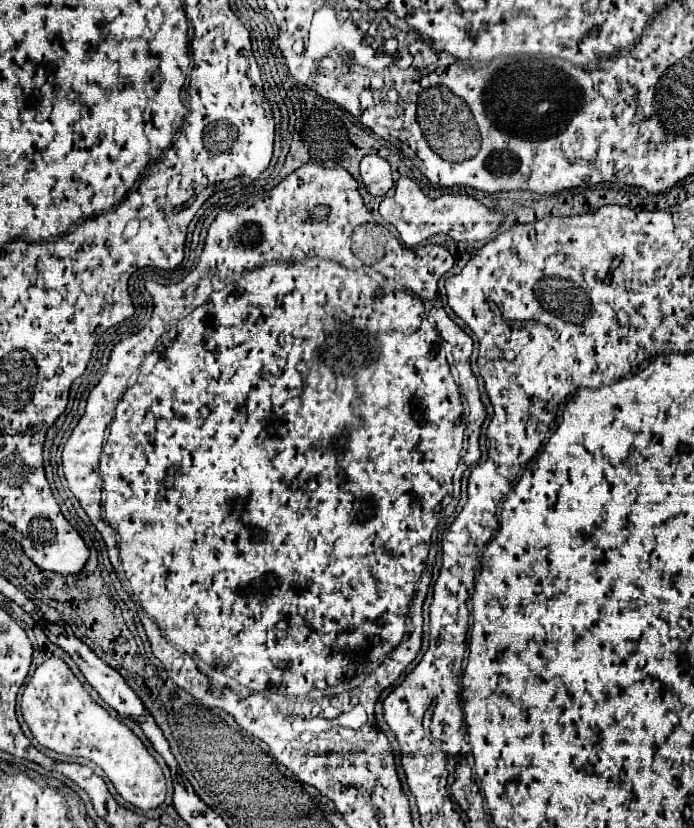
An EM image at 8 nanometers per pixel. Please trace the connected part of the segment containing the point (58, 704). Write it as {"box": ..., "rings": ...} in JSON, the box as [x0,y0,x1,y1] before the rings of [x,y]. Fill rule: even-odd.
{"box":[22,658,166,810],"rings":[[[48,658],[36,668],[22,694],[22,716],[34,738],[44,748],[64,756],[88,758],[98,764],[112,780],[116,792],[134,808],[150,810],[164,802],[166,780],[158,762],[148,754],[140,738],[136,738],[128,726],[92,700],[64,660]]]}

